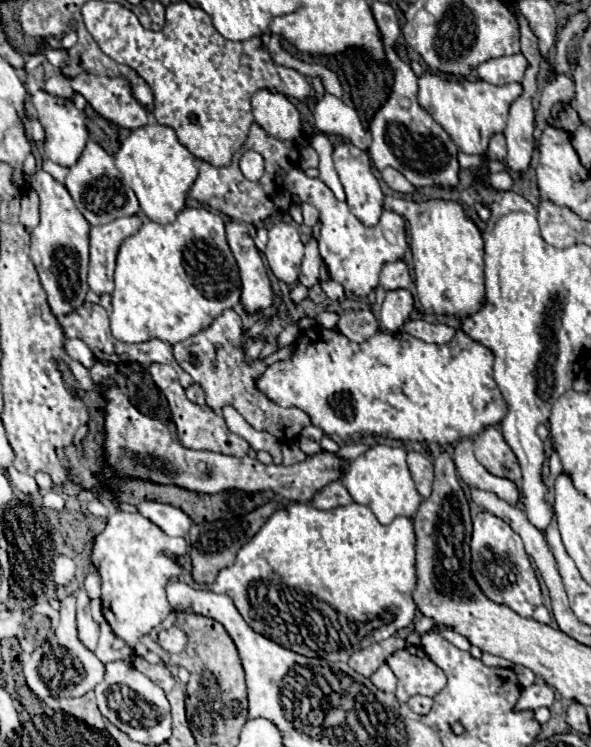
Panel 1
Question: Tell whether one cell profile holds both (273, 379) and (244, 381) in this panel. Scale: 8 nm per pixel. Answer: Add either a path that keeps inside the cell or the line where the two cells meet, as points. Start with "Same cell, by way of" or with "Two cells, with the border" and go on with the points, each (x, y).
Two cells, with the border (295, 343), (291, 358), (269, 365), (265, 369), (265, 373), (256, 380), (255, 387), (274, 404), (282, 408), (299, 408), (306, 412), (311, 419)

